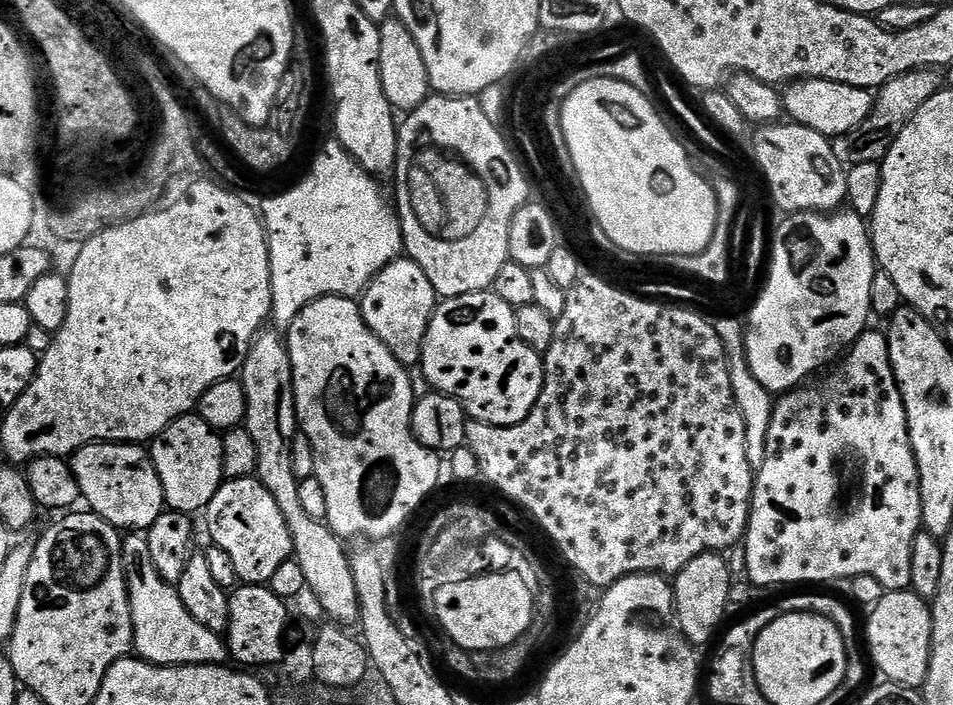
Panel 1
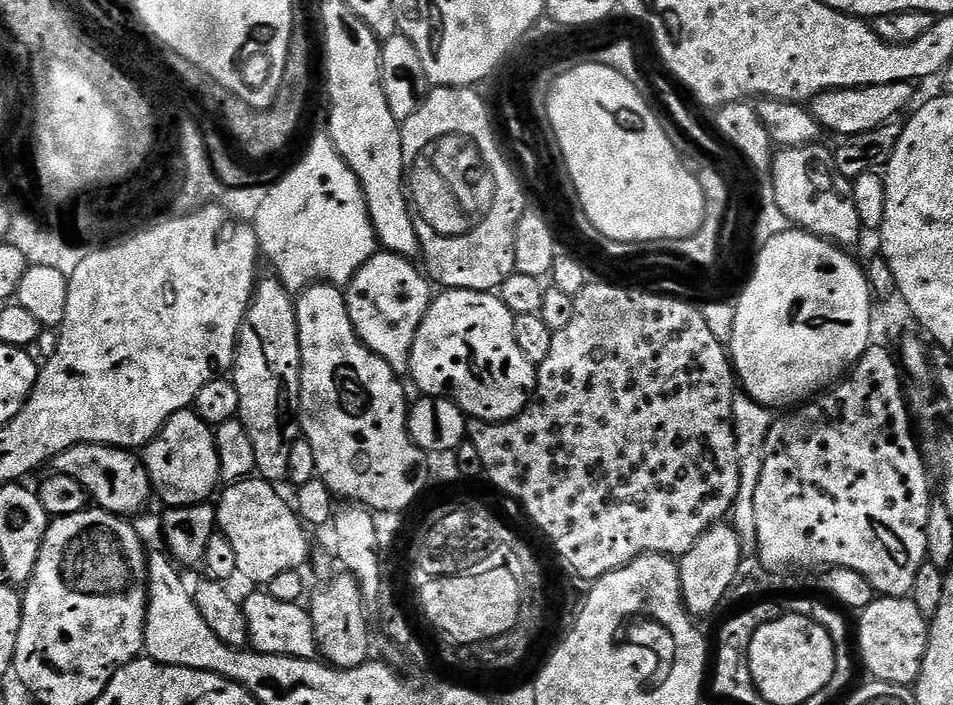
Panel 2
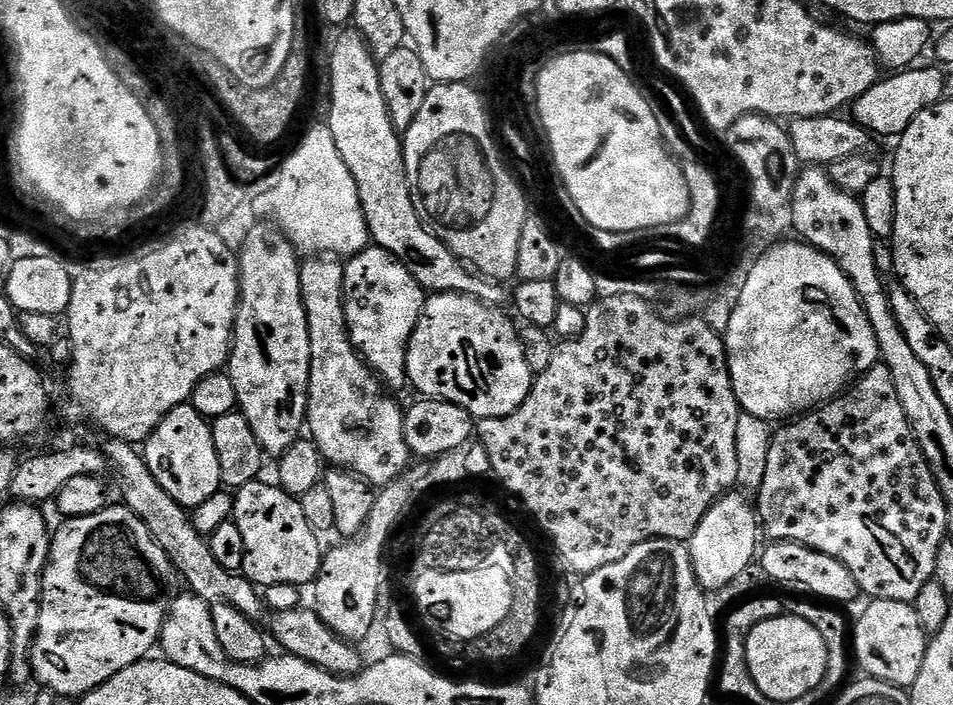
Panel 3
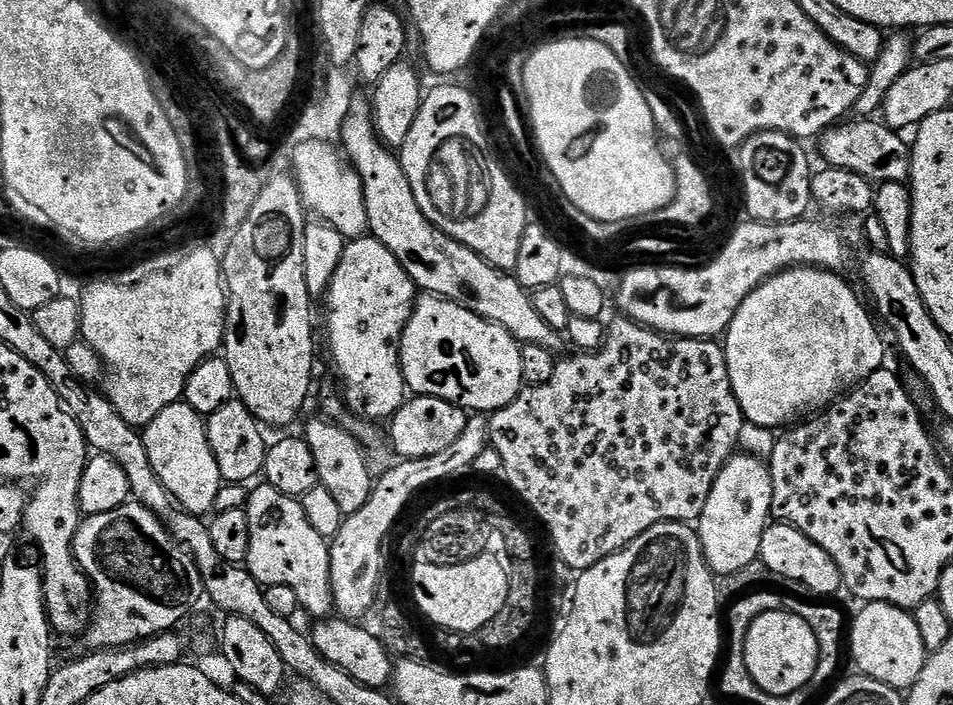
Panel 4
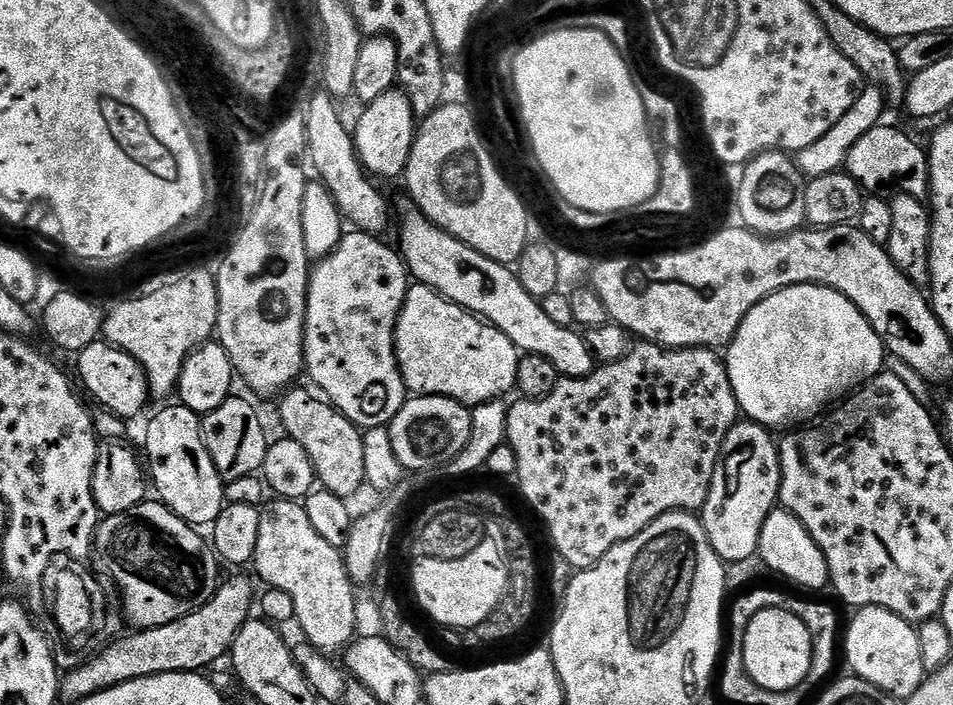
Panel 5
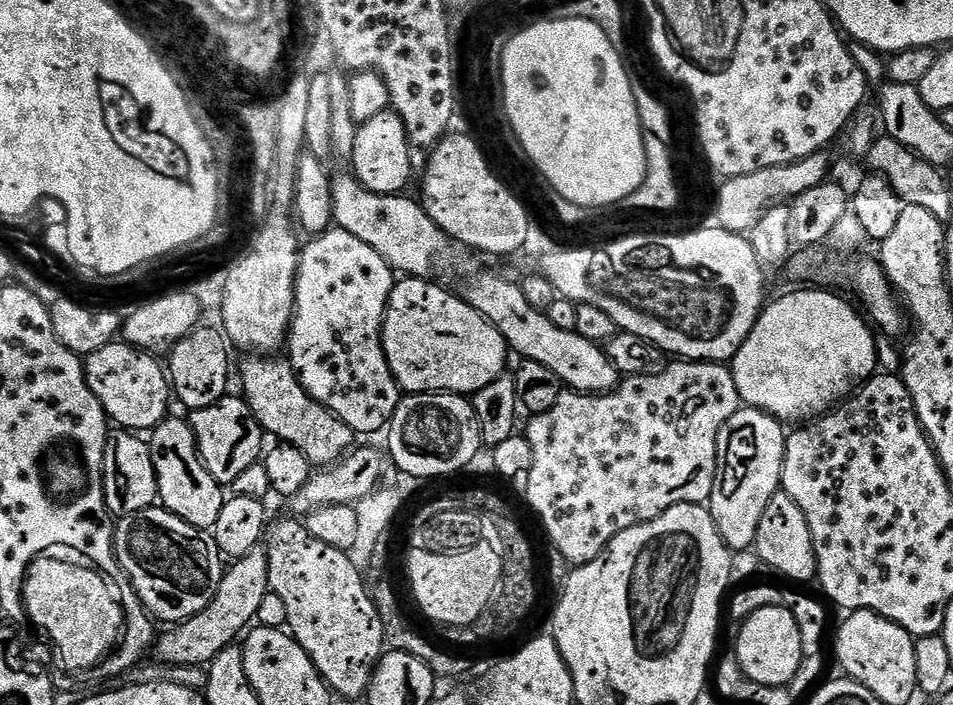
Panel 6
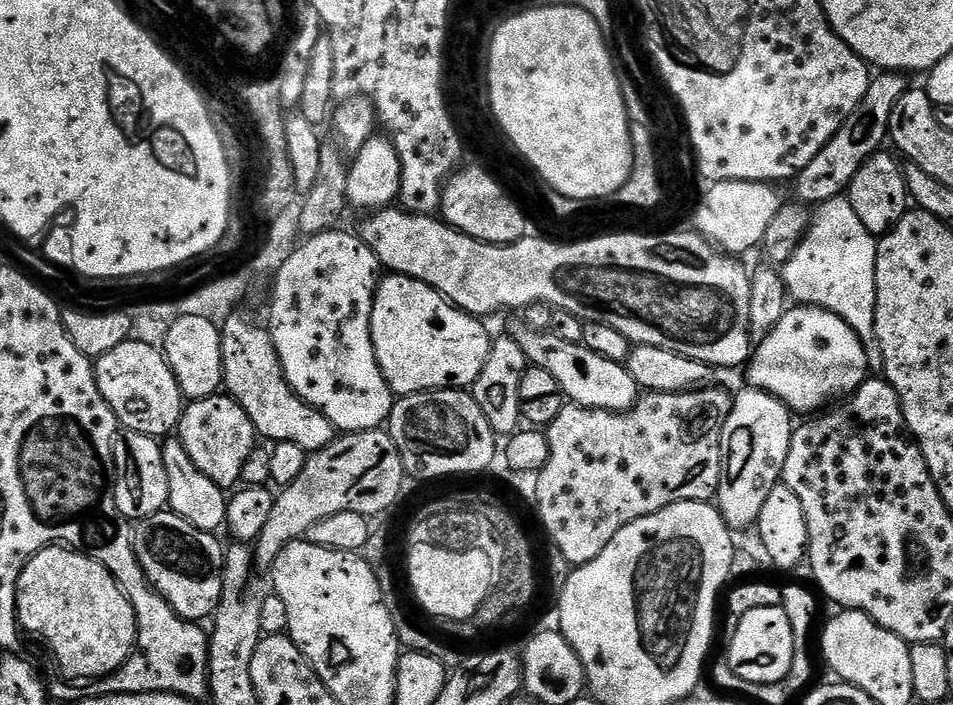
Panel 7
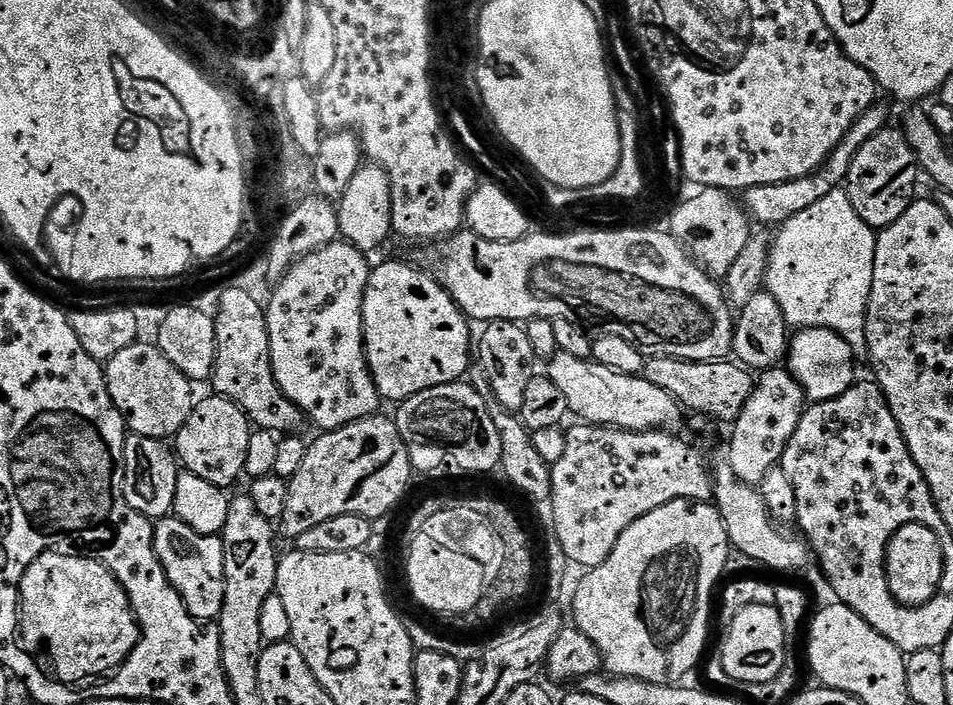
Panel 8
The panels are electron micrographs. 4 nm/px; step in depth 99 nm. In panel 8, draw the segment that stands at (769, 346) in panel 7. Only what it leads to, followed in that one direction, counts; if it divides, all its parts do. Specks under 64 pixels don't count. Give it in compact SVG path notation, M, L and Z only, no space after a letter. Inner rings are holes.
M802 328L791 337L786 357L786 367L801 386L804 387L804 395L809 401L819 402L838 398L847 388L857 383L857 361L852 355L852 347L841 336L829 328Z

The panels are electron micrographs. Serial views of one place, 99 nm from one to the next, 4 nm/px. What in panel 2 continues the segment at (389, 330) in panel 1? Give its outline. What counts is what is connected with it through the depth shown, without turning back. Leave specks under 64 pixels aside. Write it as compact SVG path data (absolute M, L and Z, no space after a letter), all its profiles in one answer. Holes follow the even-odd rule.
M380 250L356 271L356 277L346 286L350 322L354 322L358 338L398 374L410 369L418 326L422 326L422 318L426 318L434 299L429 277L412 264L415 263L407 256Z

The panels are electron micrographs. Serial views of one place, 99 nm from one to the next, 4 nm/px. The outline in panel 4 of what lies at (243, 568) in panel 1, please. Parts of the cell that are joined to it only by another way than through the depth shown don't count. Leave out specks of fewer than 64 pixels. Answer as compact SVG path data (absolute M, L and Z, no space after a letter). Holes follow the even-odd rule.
M267 482L257 483L249 491L246 511L248 513L248 521L250 522L250 550L248 551L248 558L246 567L248 573L255 578L261 586L290 586L290 590L294 590L294 594L298 594L298 602L301 609L306 613L309 612L312 616L320 616L316 618L328 618L333 615L334 605L332 603L332 582L330 580L330 544L329 541L322 538L322 534L318 534L318 530L314 530L314 526L310 526L310 521L306 519L306 510L302 510L299 499L294 496L287 496L278 490L274 490L274 486L270 486Z

